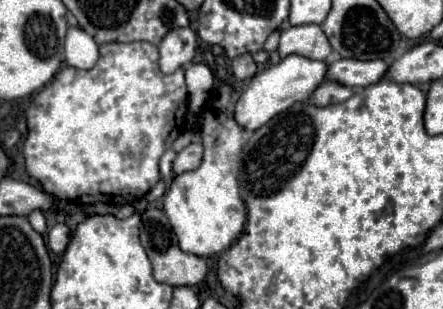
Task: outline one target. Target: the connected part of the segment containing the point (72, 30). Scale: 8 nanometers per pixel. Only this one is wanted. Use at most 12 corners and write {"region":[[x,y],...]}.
{"region":[[79,26],[67,28],[65,60],[73,68],[89,70],[99,48]]}

